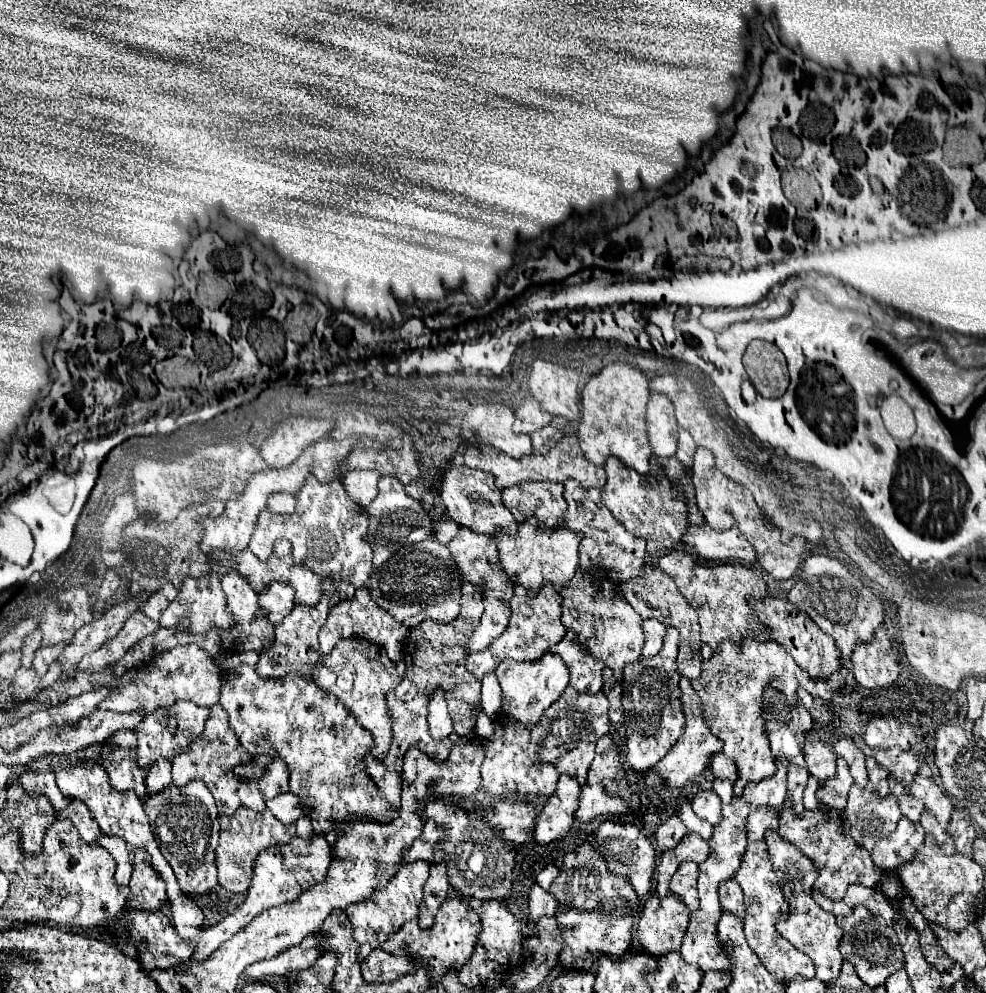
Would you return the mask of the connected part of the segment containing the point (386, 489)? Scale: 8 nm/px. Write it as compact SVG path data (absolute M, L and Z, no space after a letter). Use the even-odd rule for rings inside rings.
M384 475L378 483L378 496L368 507L368 533L370 533L370 543L374 549L374 565L382 565L388 561L402 545L412 545L416 541L432 539L432 521L434 517L426 515L426 503L414 501L414 497L406 495L402 481L396 477Z

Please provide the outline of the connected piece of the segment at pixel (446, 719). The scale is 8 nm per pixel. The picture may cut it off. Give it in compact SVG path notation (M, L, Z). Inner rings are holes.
M436 689L428 703L428 731L434 739L446 739L452 733L452 719L446 709L442 689Z

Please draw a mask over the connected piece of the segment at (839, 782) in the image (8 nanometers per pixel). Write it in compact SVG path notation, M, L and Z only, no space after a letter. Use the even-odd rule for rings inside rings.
M838 759L838 773L836 773L836 777L832 777L830 781L826 781L824 787L820 787L816 791L816 797L826 807L844 809L846 807L846 799L848 799L850 785L852 785L850 769L848 769L848 765L846 765L844 759Z

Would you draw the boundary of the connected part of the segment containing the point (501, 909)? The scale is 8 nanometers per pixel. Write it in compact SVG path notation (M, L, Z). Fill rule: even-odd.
M470 899L468 907L482 919L482 933L478 943L484 945L486 955L502 965L516 965L522 951L522 923L496 899Z

